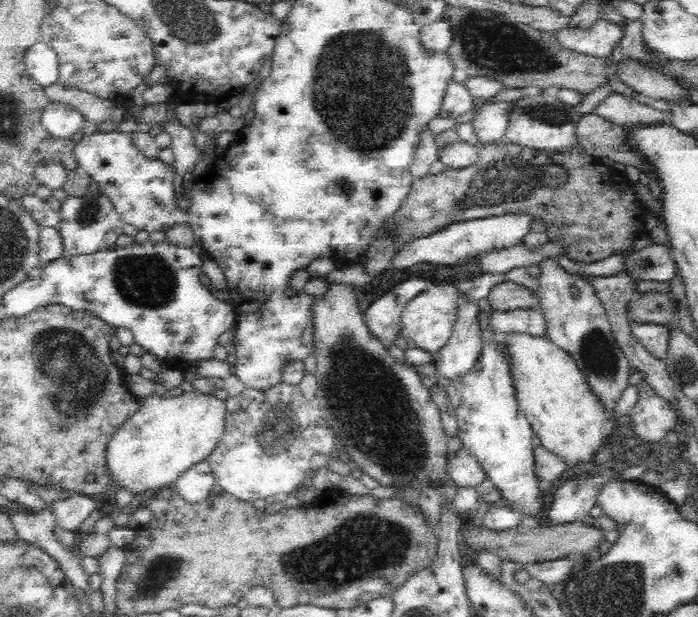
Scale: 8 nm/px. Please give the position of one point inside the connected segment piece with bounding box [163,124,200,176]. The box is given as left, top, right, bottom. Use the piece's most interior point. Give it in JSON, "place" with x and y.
{"place":[186,154]}

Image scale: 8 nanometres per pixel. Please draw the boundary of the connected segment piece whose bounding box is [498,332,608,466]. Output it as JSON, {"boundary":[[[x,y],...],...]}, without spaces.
{"boundary":[[[506,332],[498,339],[508,359],[509,373],[519,409],[527,418],[535,435],[541,440],[541,444],[548,451],[566,459],[566,463],[570,466],[590,460],[605,442],[608,413],[603,400],[592,391],[591,385],[588,384],[574,358],[546,336],[535,337],[526,332]]]}

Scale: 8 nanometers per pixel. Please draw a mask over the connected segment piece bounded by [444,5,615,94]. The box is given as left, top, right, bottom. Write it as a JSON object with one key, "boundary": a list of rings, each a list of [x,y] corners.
{"boundary":[[[446,6],[444,10],[446,16],[452,22],[454,31],[454,42],[446,52],[454,61],[456,72],[462,76],[488,77],[506,84],[510,89],[524,89],[533,86],[542,90],[551,90],[556,87],[560,89],[571,89],[579,93],[586,94],[594,91],[598,87],[605,86],[609,82],[611,72],[615,70],[612,63],[608,63],[607,58],[594,58],[576,54],[567,48],[562,48],[550,32],[546,32],[521,22],[507,21],[499,18],[497,13],[487,10],[472,10],[470,8],[456,8]]]}

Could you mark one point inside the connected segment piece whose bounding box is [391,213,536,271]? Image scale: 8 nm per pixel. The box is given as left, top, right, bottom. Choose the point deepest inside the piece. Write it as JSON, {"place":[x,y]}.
{"place":[460,241]}

